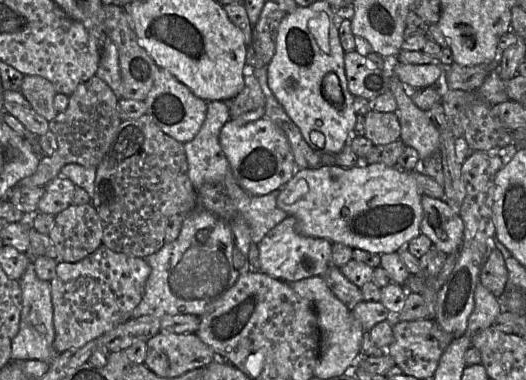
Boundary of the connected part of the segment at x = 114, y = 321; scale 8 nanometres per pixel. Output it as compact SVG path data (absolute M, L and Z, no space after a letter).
M100 245L93 253L74 263L60 261L55 277L50 280L53 304L55 340L53 346L58 353L79 348L131 318L134 308L140 303L151 267L145 259L115 252Z

